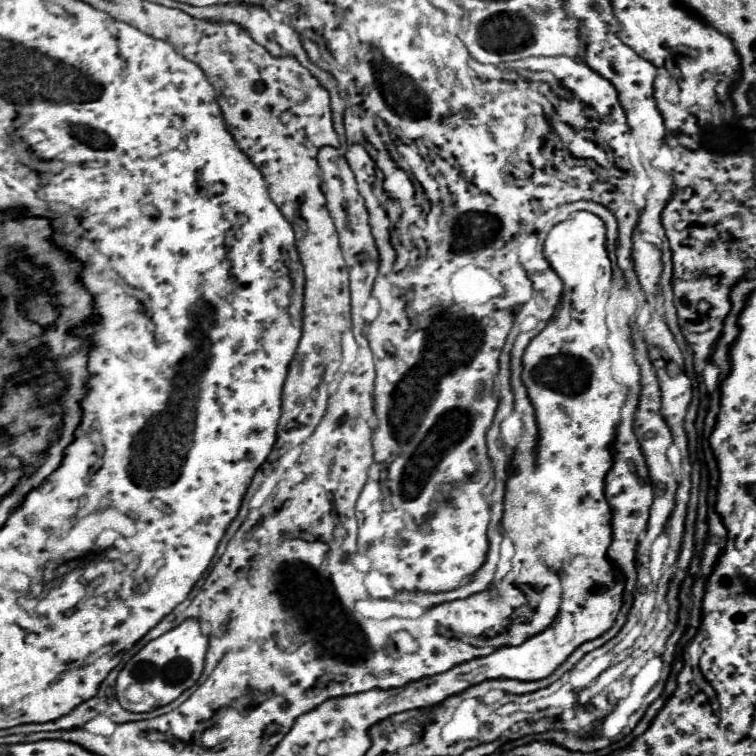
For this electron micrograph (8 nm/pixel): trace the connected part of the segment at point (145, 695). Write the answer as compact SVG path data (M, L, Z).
M186 619L178 627L146 643L120 671L116 681L116 697L126 711L152 711L156 707L168 705L190 689L204 667L204 657L208 649L208 637L202 635L200 623L196 619Z

